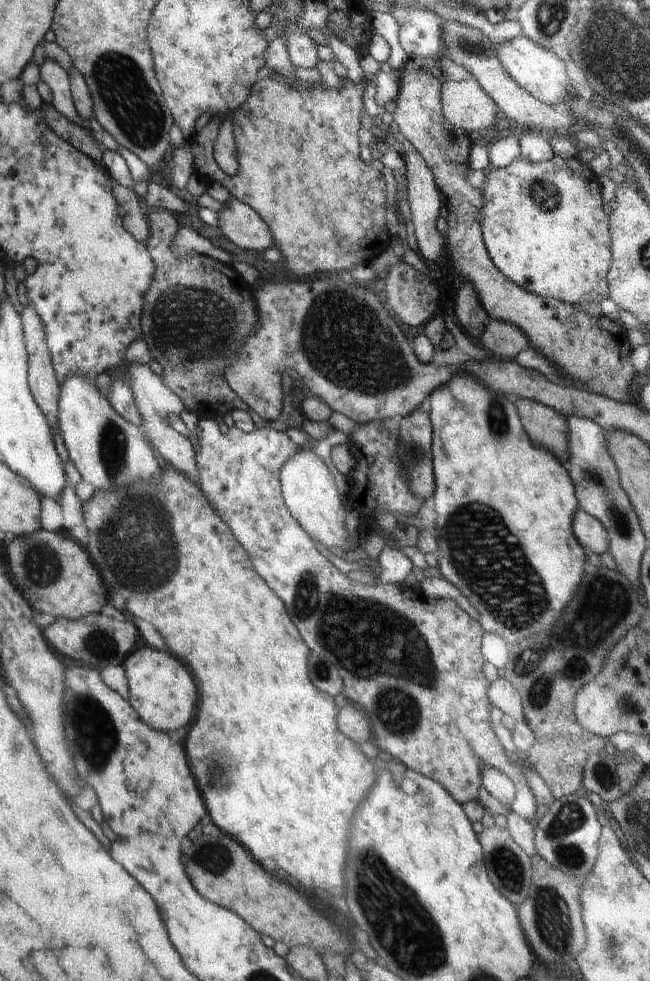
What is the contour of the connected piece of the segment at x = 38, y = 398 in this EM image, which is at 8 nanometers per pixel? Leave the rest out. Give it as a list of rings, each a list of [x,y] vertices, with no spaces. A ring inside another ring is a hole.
[[[29,306],[24,307],[22,314],[22,330],[24,330],[24,344],[27,354],[27,377],[30,390],[36,404],[44,413],[51,428],[59,426],[58,407],[61,393],[57,381],[51,356],[44,342],[43,328],[34,312]]]

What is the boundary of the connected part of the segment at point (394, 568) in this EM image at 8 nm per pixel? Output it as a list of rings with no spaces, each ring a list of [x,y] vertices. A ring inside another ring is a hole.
[[[386,544],[378,560],[381,566],[381,573],[376,576],[377,582],[405,585],[406,577],[412,572],[413,564],[402,550]]]

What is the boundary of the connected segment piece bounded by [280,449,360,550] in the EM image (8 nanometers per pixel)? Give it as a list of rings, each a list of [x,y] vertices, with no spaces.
[[[300,449],[299,453],[295,456],[292,457],[288,462],[285,462],[283,464],[283,469],[280,471],[280,482],[281,482],[281,493],[285,502],[285,505],[287,506],[287,509],[290,511],[290,514],[296,519],[296,522],[308,533],[308,536],[311,539],[317,540],[320,542],[320,544],[324,544],[324,546],[327,546],[327,548],[330,546],[338,546],[338,547],[344,547],[345,545],[348,544],[348,542],[353,542],[355,540],[355,547],[352,548],[351,550],[354,550],[357,546],[360,545],[360,538],[359,537],[354,537],[352,533],[348,532],[346,530],[346,526],[344,525],[344,519],[346,516],[345,513],[345,506],[342,505],[342,502],[340,501],[340,495],[338,495],[338,488],[336,487],[336,482],[334,481],[334,476],[332,475],[332,472],[324,463],[324,459],[316,455],[316,453],[313,452],[312,449]]]

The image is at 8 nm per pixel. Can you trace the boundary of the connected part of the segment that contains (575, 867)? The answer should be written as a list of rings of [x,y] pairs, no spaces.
[[[570,793],[555,800],[535,827],[535,849],[538,856],[559,871],[585,881],[599,853],[601,825],[596,817],[598,811],[586,795]]]

